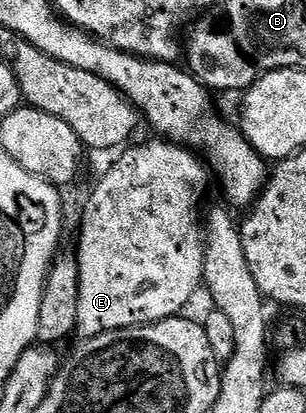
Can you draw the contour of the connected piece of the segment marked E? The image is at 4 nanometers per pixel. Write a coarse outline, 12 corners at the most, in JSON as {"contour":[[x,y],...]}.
{"contour":[[125,148],[84,205],[81,338],[185,312],[210,170]]}

